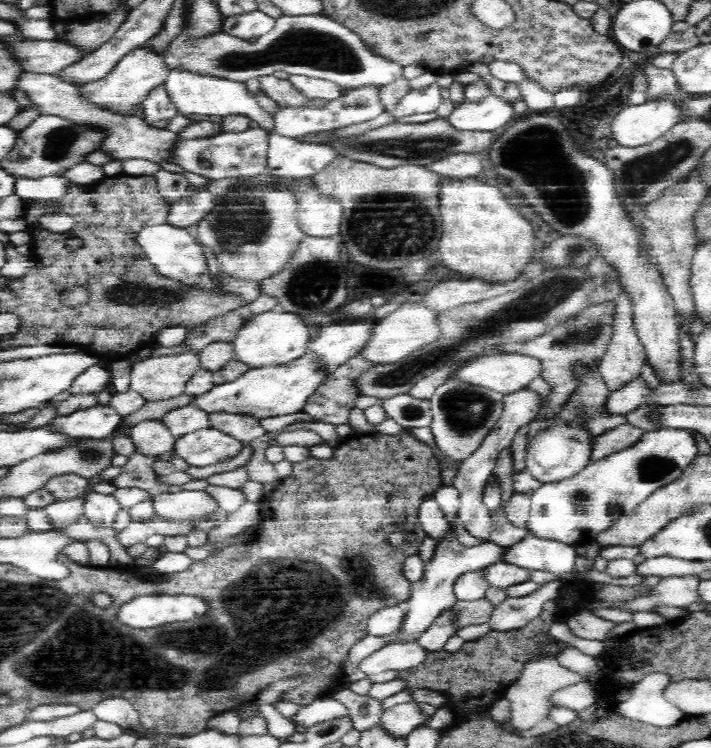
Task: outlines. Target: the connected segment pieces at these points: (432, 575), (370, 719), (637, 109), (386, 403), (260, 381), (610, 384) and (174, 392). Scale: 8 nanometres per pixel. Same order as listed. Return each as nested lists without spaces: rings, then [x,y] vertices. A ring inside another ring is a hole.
[[[446,540],[446,542],[438,544],[435,553],[433,561],[423,565],[425,567],[425,579],[412,586],[411,598],[408,600],[410,607],[406,624],[398,633],[391,635],[391,642],[417,640],[420,632],[424,632],[434,621],[434,618],[437,618],[444,610],[451,608],[459,601],[453,589],[454,580],[457,576],[466,570],[472,570],[472,568],[496,564],[503,554],[503,548],[497,546],[491,549],[483,548],[470,551],[457,540]]]
[[[348,686],[332,692],[331,695],[346,707],[356,730],[362,731],[379,722],[383,710],[383,701],[379,698],[370,696],[369,693],[353,693]]]
[[[646,101],[618,112],[612,122],[612,139],[622,147],[640,147],[663,136],[676,124],[678,111],[668,101]]]
[[[406,394],[378,398],[378,406],[384,409],[387,417],[394,418],[403,427],[422,428],[431,426],[433,412],[431,399],[422,399]]]
[[[308,346],[300,356],[290,362],[251,367],[246,374],[232,382],[215,384],[210,392],[197,397],[194,403],[209,413],[214,410],[243,412],[260,419],[290,414],[303,410],[308,398],[328,380],[332,371],[334,370],[331,370],[331,364],[327,364],[326,356]]]
[[[620,295],[615,299],[617,304],[613,337],[600,361],[598,372],[609,391],[621,391],[639,382],[646,363],[640,341],[632,324],[632,307],[628,299]]]
[[[194,351],[148,356],[145,359],[136,360],[131,366],[129,388],[139,392],[147,401],[178,396],[184,393],[185,384],[190,377],[202,367],[199,353]]]

